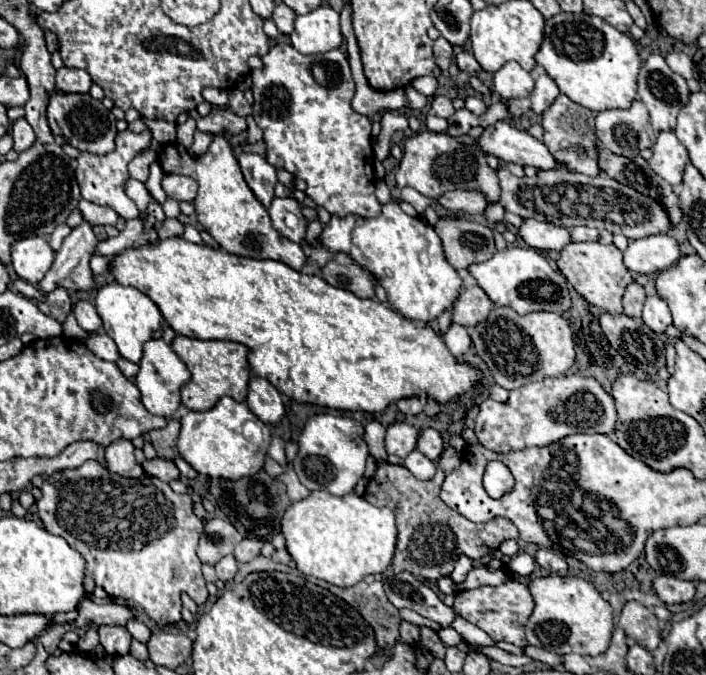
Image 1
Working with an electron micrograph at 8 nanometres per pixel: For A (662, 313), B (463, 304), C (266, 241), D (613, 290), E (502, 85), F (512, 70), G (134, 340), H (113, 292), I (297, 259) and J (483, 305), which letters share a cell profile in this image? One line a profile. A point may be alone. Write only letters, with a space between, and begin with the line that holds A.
A
B J
C I
D
E F
G H

